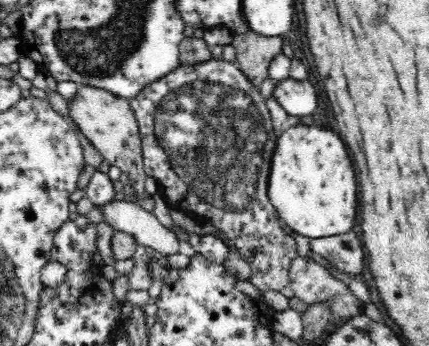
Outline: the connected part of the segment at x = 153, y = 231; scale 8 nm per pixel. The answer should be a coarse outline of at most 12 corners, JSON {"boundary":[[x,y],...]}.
{"boundary":[[128,201],[94,206],[115,232],[172,257],[179,241],[152,212]]}

